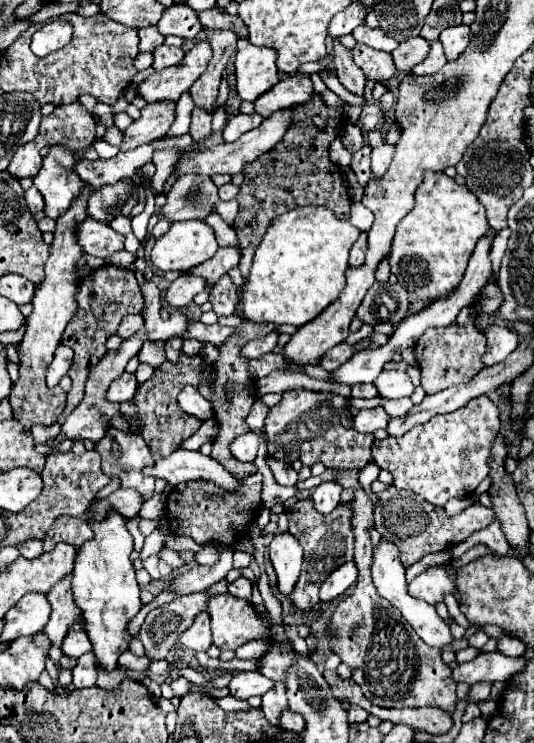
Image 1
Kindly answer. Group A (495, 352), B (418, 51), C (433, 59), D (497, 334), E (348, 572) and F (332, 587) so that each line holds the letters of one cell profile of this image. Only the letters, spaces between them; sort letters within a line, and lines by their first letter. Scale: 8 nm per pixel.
A D
B
C
E F

